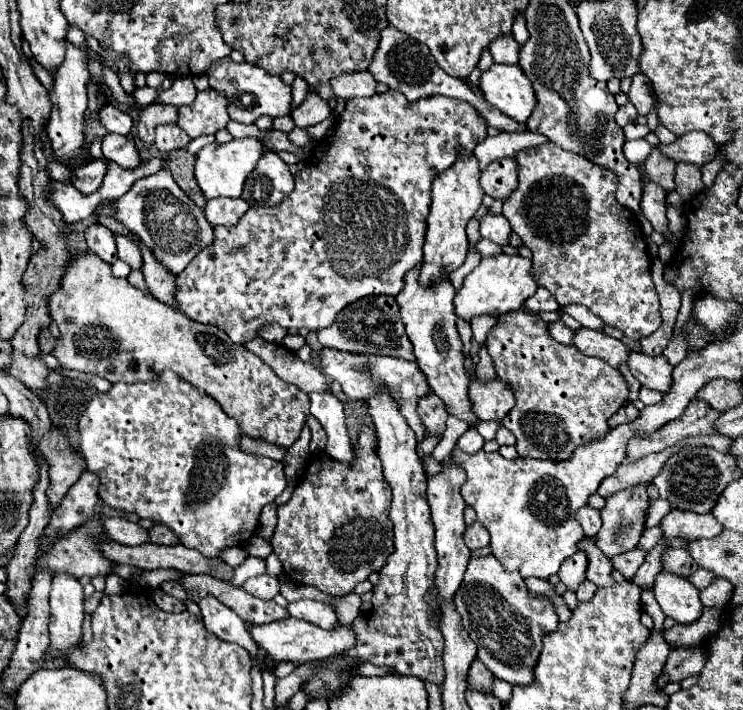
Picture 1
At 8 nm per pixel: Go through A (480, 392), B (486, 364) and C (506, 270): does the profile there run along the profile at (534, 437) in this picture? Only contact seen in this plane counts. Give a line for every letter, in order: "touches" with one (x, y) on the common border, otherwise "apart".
A: touches (512, 394)
B: touches (491, 359)
C: touches (510, 311)

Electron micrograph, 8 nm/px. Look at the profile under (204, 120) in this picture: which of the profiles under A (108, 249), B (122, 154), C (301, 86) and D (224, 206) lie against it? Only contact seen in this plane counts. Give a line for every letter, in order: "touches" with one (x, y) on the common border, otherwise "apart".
A: apart
B: apart
C: apart
D: apart

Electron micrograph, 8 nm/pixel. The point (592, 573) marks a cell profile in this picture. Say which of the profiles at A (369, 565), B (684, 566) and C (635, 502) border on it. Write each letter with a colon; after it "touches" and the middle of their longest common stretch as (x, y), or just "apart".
A: apart
B: apart
C: touches (600, 549)

